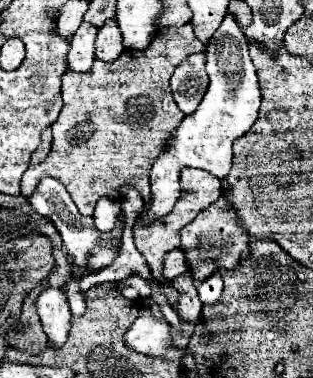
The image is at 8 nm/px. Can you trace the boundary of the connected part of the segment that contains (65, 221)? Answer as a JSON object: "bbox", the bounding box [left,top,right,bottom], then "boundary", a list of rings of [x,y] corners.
{"bbox":[28,177,118,267],"boundary":[[[42,177],[38,187],[36,187],[36,191],[34,191],[34,195],[28,199],[28,203],[34,207],[36,213],[40,213],[44,217],[50,217],[50,221],[54,221],[56,229],[62,235],[64,247],[68,249],[68,255],[74,257],[74,263],[78,267],[86,265],[86,257],[90,257],[90,249],[94,249],[94,245],[108,245],[110,243],[110,235],[112,237],[118,235],[116,231],[112,231],[112,233],[98,233],[98,231],[94,231],[94,219],[80,215],[78,207],[74,205],[74,201],[70,199],[68,191],[64,189],[64,185],[58,179]]]}

